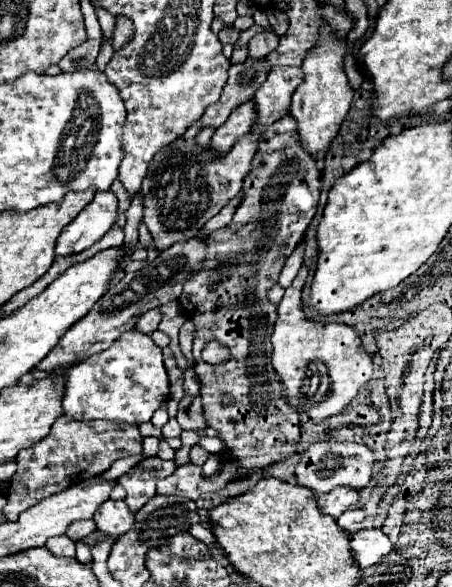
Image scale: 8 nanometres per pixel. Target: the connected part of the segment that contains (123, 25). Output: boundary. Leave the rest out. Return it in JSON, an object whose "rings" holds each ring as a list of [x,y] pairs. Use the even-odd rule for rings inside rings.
{"rings":[[[115,17],[115,31],[113,31],[113,51],[117,53],[119,49],[123,49],[125,45],[129,45],[133,39],[133,21],[129,17]]]}

